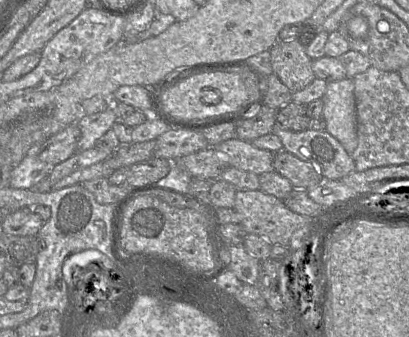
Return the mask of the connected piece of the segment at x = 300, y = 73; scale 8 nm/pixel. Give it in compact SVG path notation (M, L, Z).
M297 39L278 40L269 51L273 73L291 92L302 90L316 78L312 70L313 60L308 56L306 47Z

